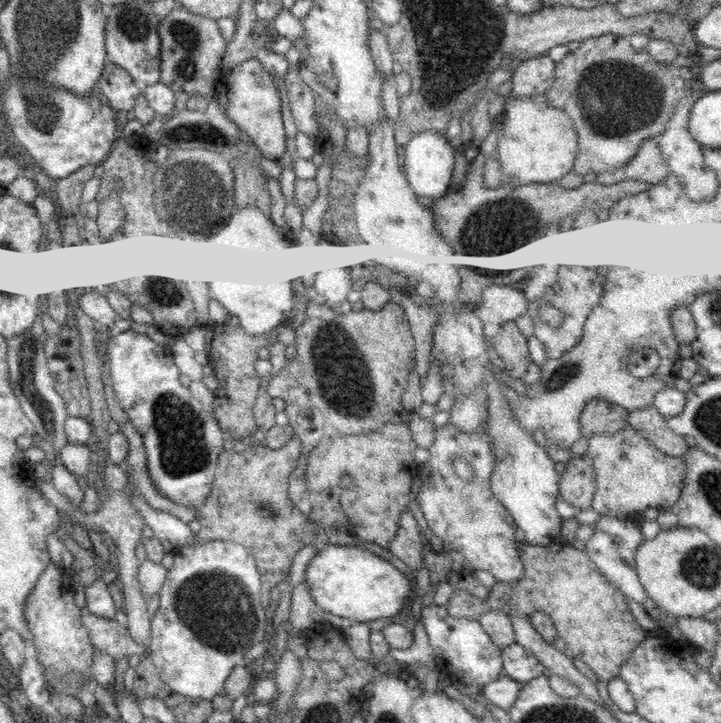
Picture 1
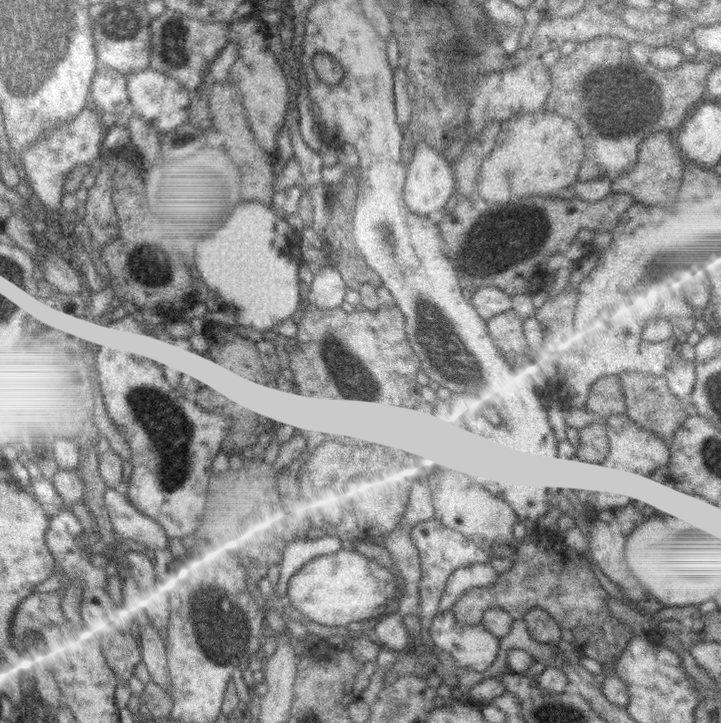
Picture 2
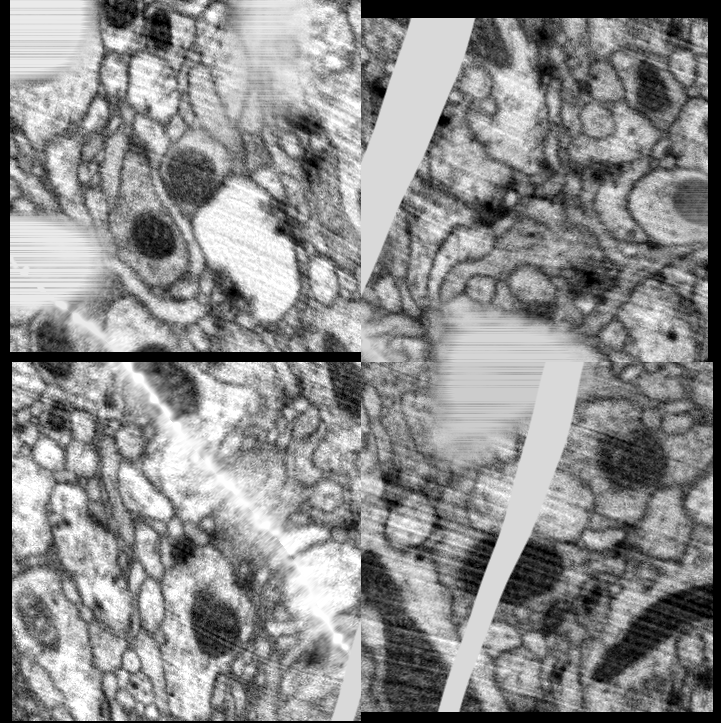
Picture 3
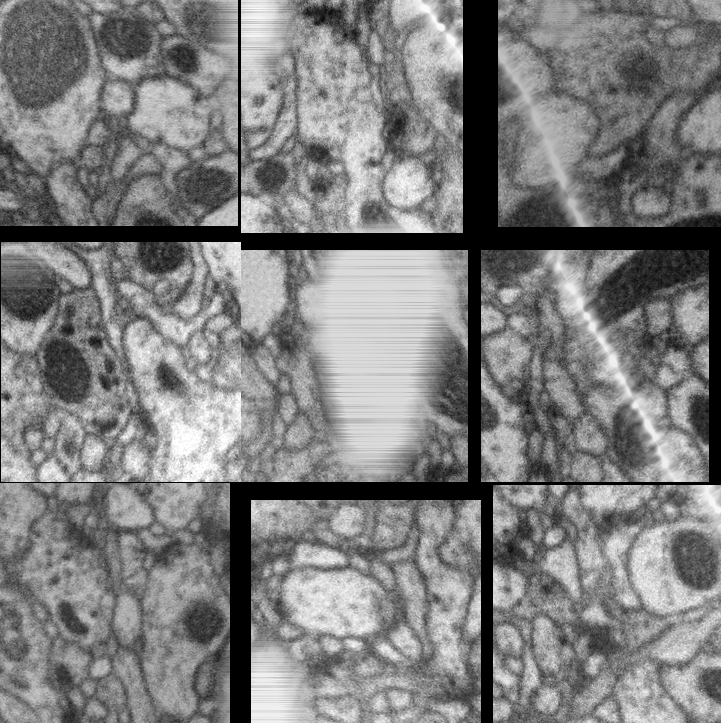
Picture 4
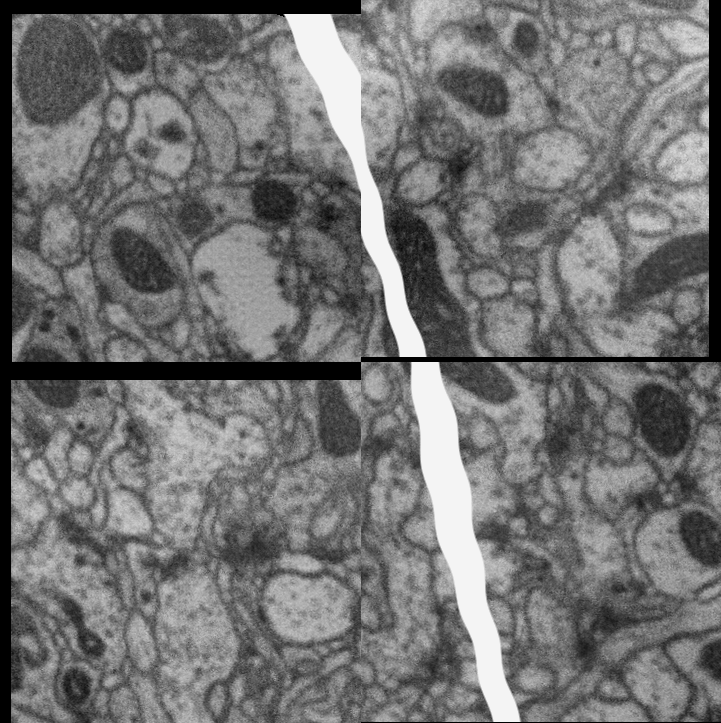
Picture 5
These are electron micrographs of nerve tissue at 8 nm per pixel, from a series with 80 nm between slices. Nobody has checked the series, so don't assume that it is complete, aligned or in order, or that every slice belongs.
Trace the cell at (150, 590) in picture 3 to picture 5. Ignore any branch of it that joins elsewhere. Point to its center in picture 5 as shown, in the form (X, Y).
(141, 648)

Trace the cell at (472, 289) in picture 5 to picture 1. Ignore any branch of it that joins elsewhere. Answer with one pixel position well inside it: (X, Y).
(498, 305)

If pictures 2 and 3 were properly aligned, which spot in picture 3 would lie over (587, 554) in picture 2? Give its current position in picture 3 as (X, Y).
(589, 207)

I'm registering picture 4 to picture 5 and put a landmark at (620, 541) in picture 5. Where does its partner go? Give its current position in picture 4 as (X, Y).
(612, 561)

